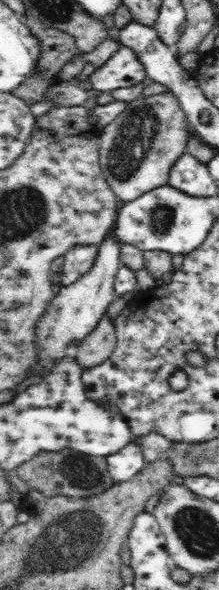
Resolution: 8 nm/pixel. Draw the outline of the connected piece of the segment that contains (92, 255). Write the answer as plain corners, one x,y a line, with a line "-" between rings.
75,245
64,254
64,265
60,272
62,286
76,283
82,275
92,269
97,256
97,248
93,245

